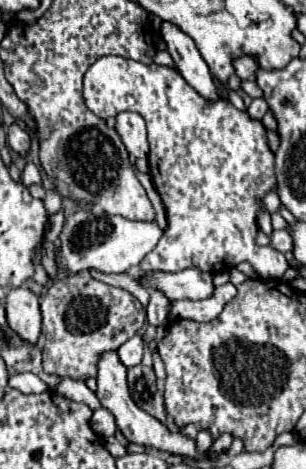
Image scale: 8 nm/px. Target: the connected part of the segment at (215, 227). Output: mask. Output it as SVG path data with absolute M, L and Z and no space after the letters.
M106 55L106 57L100 57L94 65L90 65L90 69L86 71L84 75L84 101L88 105L88 109L92 113L96 113L98 117L102 119L108 119L108 117L116 117L118 113L122 111L134 111L134 113L140 113L148 125L148 141L150 141L150 175L152 175L152 181L154 181L154 187L158 191L158 195L162 197L162 203L166 207L166 217L168 217L168 227L160 239L160 243L156 245L156 249L152 253L148 253L144 257L144 261L140 263L140 273L148 273L148 271L182 271L186 267L196 267L200 271L210 271L210 273L220 273L220 271L230 271L232 267L236 267L238 263L242 261L248 261L256 273L262 277L262 279L282 279L284 271L288 269L288 261L284 257L284 253L272 249L272 247L258 247L256 245L256 233L258 233L258 215L262 211L262 199L268 191L272 191L276 187L276 173L274 173L274 153L270 151L270 145L268 145L268 137L266 137L266 127L262 125L262 121L256 121L252 119L246 111L240 111L236 109L228 99L222 99L218 97L216 101L208 101L204 97L200 97L200 93L196 93L184 79L182 75L174 69L174 67L164 67L164 65L156 65L156 63L150 63L150 65L144 65L140 61L132 61L132 59L124 59L124 57L114 57L114 55Z

